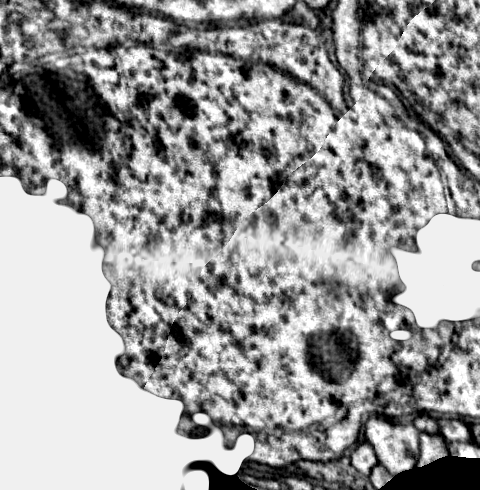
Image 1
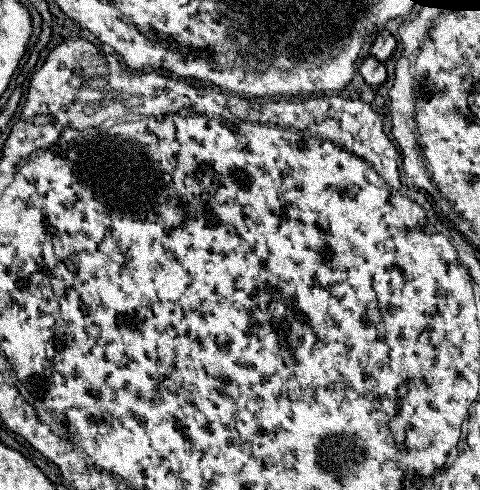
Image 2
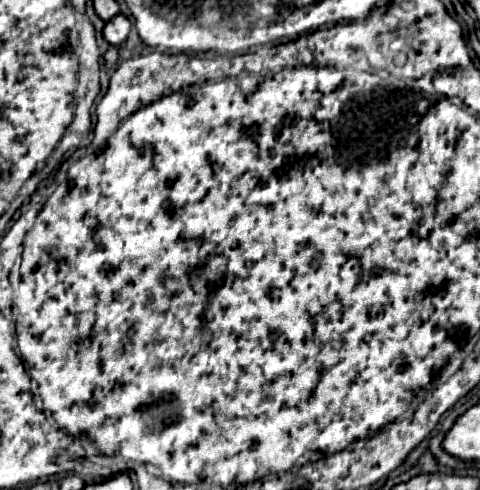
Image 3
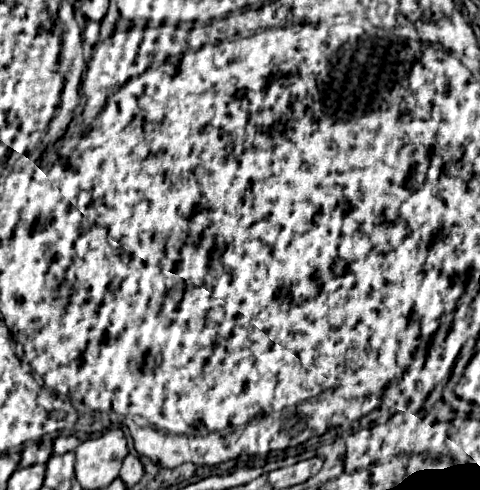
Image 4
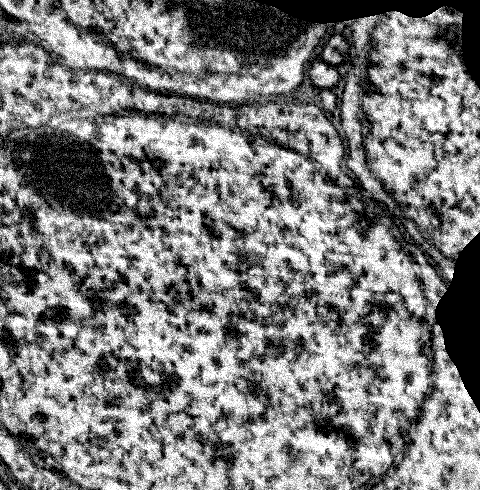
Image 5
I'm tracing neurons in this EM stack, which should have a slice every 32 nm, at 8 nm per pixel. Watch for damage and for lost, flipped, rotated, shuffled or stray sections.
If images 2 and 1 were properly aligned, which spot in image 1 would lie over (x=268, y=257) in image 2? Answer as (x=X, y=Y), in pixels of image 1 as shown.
(x=216, y=185)

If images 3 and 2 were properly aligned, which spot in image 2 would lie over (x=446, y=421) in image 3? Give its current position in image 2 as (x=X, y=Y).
(x=54, y=472)

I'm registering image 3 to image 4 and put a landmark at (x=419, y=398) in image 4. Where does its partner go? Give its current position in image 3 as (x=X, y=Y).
(x=404, y=449)

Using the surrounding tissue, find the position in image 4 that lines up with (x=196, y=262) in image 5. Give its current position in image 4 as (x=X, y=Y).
(x=242, y=179)

